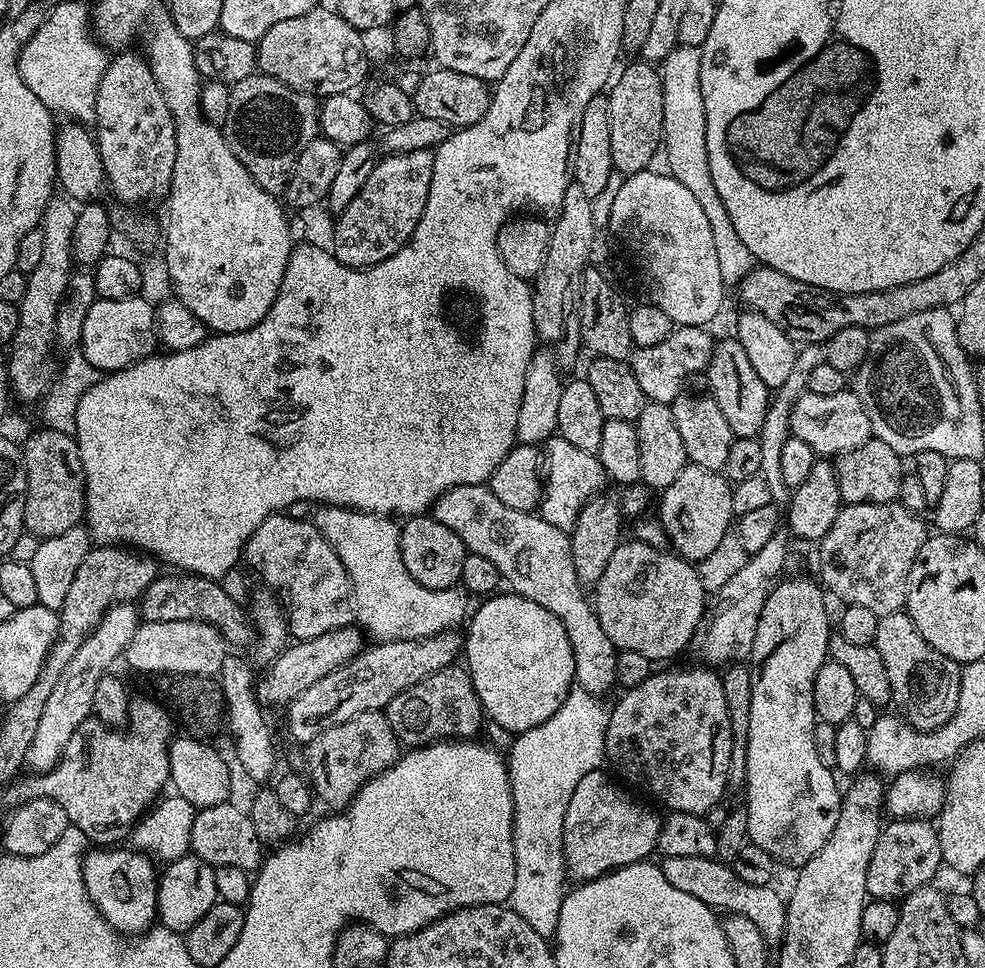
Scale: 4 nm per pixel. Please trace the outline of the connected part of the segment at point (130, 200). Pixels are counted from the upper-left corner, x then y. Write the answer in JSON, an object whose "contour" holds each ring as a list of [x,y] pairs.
{"contour":[[[136,50],[117,51],[108,61],[106,70],[102,74],[102,82],[98,82],[94,139],[100,151],[105,181],[116,191],[118,199],[128,203],[125,205],[140,206],[143,200],[148,200],[159,192],[161,195],[168,191],[168,183],[172,181],[174,174],[176,123],[166,106],[166,98],[162,98],[162,90],[147,60],[139,51],[132,51]]]}

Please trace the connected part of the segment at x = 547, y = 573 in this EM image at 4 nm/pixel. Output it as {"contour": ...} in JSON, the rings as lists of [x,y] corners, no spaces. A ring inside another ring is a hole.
{"contour":[[[467,484],[454,486],[446,490],[436,499],[430,509],[430,515],[438,522],[454,531],[465,544],[468,552],[482,554],[498,569],[501,581],[517,596],[530,598],[530,602],[538,602],[538,606],[546,606],[550,614],[554,614],[566,629],[566,638],[570,638],[570,646],[574,652],[575,683],[588,692],[605,694],[616,684],[616,644],[602,630],[602,622],[598,622],[596,610],[591,599],[584,597],[571,557],[571,542],[569,533],[558,530],[558,526],[550,526],[536,512],[513,510],[512,507],[498,502],[494,494],[484,484]]]}

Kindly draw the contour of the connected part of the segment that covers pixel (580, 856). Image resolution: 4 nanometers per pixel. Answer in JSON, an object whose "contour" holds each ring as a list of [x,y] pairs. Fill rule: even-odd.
{"contour":[[[604,770],[586,774],[578,782],[564,819],[564,866],[573,881],[597,880],[616,868],[638,864],[657,851],[661,821],[648,808],[631,800],[616,784],[608,781]]]}

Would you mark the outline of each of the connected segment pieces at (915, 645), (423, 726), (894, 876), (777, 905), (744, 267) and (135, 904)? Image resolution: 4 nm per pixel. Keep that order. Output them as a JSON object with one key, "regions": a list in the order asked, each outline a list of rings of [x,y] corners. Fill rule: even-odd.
{"regions":[[[[904,610],[880,617],[875,645],[878,654],[882,654],[882,662],[886,662],[895,711],[923,732],[933,732],[950,722],[958,710],[961,665],[938,654],[938,650],[918,634],[918,626],[914,626]]],[[[464,666],[443,668],[438,670],[438,674],[430,674],[430,678],[402,690],[402,694],[398,694],[398,698],[394,698],[388,704],[386,715],[390,722],[390,730],[394,730],[396,739],[409,749],[419,748],[437,740],[471,740],[479,737],[480,727],[486,724],[484,707],[480,705],[474,682]]],[[[889,819],[881,827],[874,854],[870,854],[870,870],[866,870],[866,890],[873,900],[903,901],[914,890],[931,885],[935,881],[932,879],[935,878],[936,871],[943,864],[940,834],[931,819]]],[[[666,856],[659,861],[662,874],[666,874],[666,882],[671,882],[678,890],[686,894],[694,894],[713,910],[727,913],[742,913],[750,922],[757,926],[769,945],[777,945],[782,941],[785,932],[785,910],[787,903],[785,897],[774,890],[773,885],[751,885],[739,878],[733,872],[729,863],[723,863],[715,857],[699,856],[698,858],[684,856]]],[[[677,44],[674,50],[659,65],[662,82],[662,122],[664,123],[664,139],[662,156],[668,159],[667,171],[702,206],[706,219],[710,221],[710,230],[714,234],[714,251],[718,254],[718,270],[722,270],[725,285],[736,286],[742,277],[754,266],[754,258],[750,250],[738,238],[738,230],[734,230],[734,222],[730,222],[730,214],[726,214],[726,206],[722,206],[722,198],[718,198],[718,190],[714,190],[714,178],[710,178],[710,158],[706,154],[706,106],[702,102],[702,54],[699,48]]],[[[116,846],[111,850],[92,850],[82,861],[82,875],[88,897],[94,902],[96,909],[110,922],[110,926],[121,934],[143,934],[157,923],[156,915],[156,881],[158,868],[155,868],[153,857],[142,851],[129,850],[124,846]]]]}

